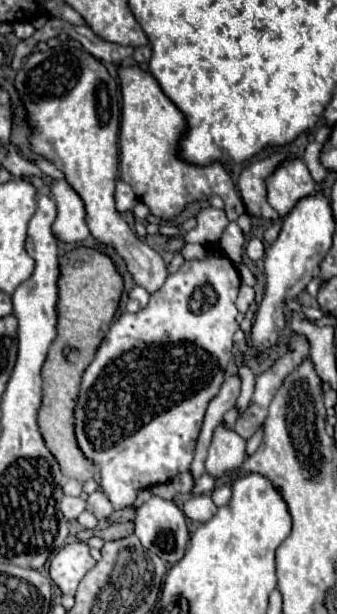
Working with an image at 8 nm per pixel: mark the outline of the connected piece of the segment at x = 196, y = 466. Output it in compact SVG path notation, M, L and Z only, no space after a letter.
M227 375L223 385L221 385L221 391L209 401L209 407L207 407L205 419L203 419L203 427L199 433L197 449L195 449L195 459L191 463L191 473L195 479L199 479L205 473L205 459L207 459L207 449L211 443L213 429L223 421L225 411L237 403L239 391L241 391L241 377L239 375Z

